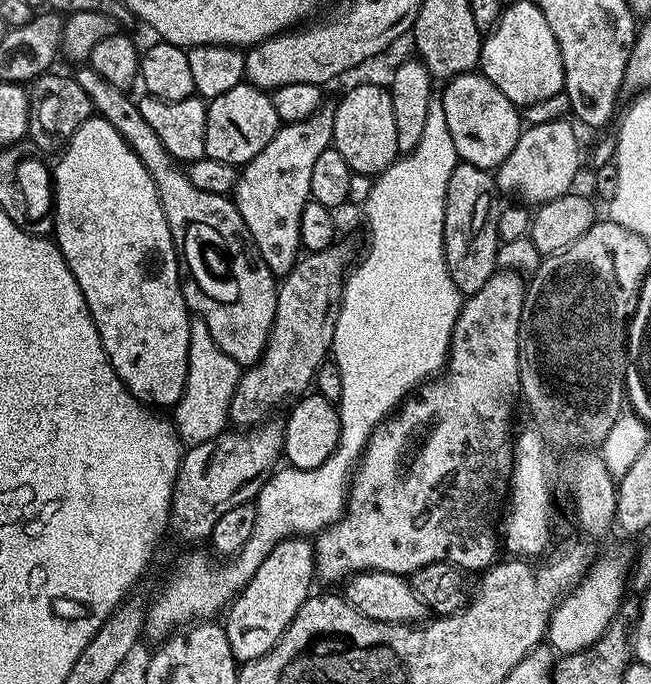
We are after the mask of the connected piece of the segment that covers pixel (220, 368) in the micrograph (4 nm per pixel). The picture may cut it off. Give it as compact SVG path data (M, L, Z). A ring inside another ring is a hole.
M196 318L191 321L190 346L188 347L188 377L184 392L174 406L174 423L177 433L185 445L210 444L221 432L229 427L230 402L242 375L241 365L230 354L226 354L214 342L206 322Z

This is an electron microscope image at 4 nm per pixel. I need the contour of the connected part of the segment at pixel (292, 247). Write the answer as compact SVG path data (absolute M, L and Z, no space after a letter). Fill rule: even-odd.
M321 110L308 120L297 124L284 124L276 132L275 138L254 158L249 164L243 165L239 173L237 185L234 189L236 208L242 214L262 258L270 266L273 276L283 278L291 272L302 252L300 243L300 223L302 222L302 210L308 204L312 187L310 178L314 174L314 164L318 158L333 147L333 136L335 134L335 115L331 111Z

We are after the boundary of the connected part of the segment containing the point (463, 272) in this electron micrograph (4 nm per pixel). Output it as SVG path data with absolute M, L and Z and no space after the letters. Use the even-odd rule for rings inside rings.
M471 166L457 167L453 172L451 182L448 183L448 198L445 205L445 256L448 259L449 272L456 288L465 296L475 296L478 286L486 276L490 275L490 266L498 266L498 261L492 257L494 242L488 238L480 238L480 210L478 198L502 198L496 187L496 178L491 171ZM480 248L486 250L486 258L480 258Z

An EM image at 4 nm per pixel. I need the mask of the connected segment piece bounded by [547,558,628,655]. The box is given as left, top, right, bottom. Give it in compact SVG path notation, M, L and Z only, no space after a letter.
M597 559L596 563L600 568L593 563L579 584L559 601L557 608L549 617L547 639L549 645L561 655L581 652L596 644L609 631L610 620L620 606L628 572L604 572L603 559Z

